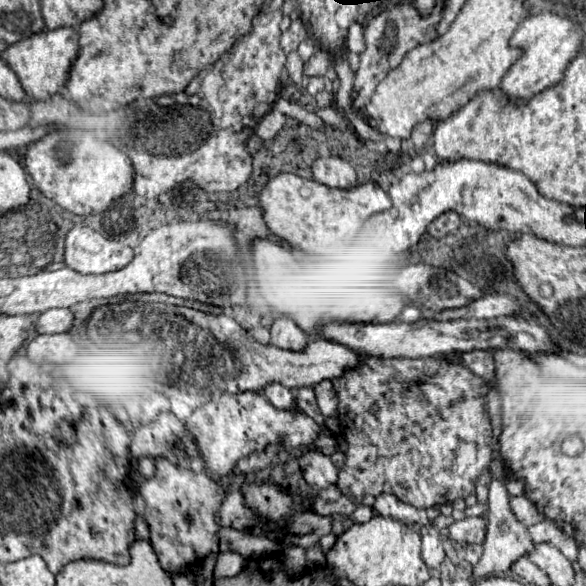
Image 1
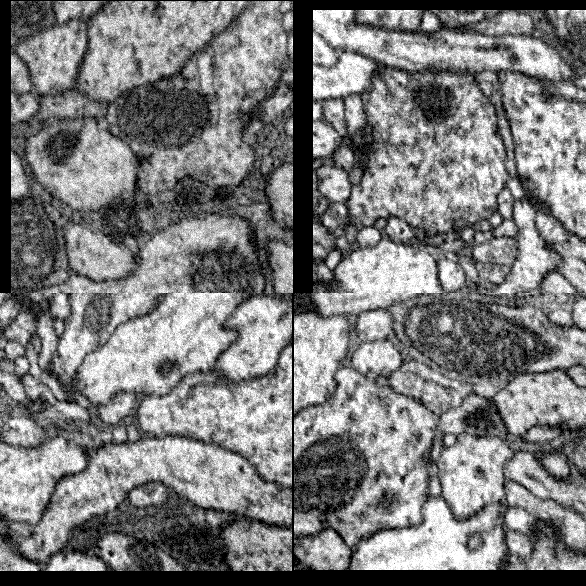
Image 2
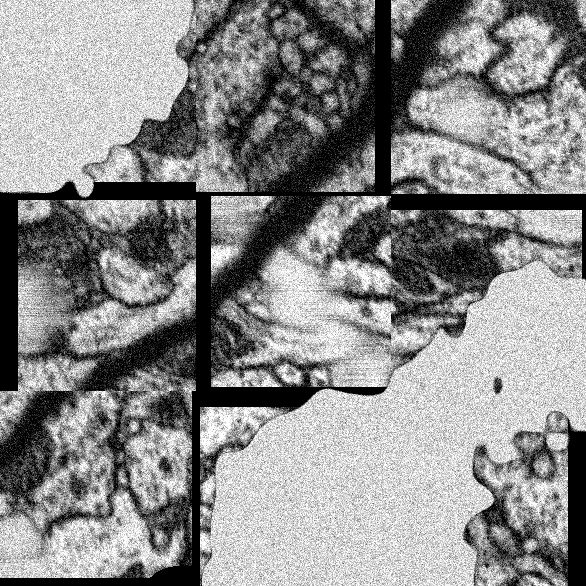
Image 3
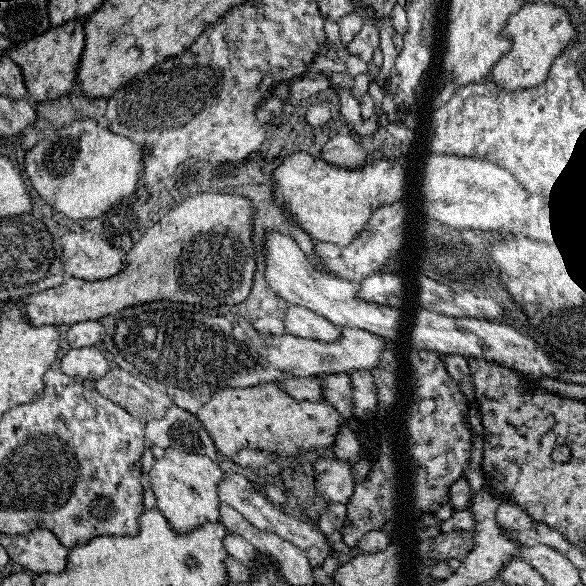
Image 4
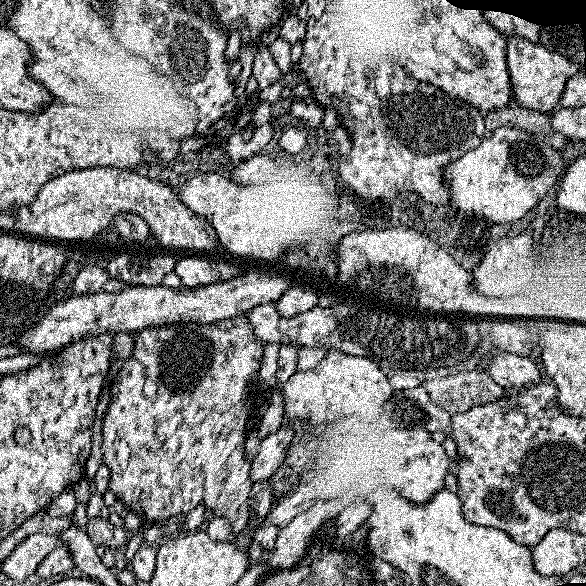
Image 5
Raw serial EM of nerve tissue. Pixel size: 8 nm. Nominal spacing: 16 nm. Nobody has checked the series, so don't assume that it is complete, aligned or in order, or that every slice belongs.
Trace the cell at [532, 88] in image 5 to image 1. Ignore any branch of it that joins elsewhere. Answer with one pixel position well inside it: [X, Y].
[41, 64]

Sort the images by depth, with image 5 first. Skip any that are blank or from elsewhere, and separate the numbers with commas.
5, 4, 2, 3, 1

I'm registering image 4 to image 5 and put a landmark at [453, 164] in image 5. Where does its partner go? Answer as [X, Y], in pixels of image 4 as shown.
[141, 145]

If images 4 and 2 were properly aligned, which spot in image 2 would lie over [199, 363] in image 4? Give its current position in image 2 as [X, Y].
[501, 351]

